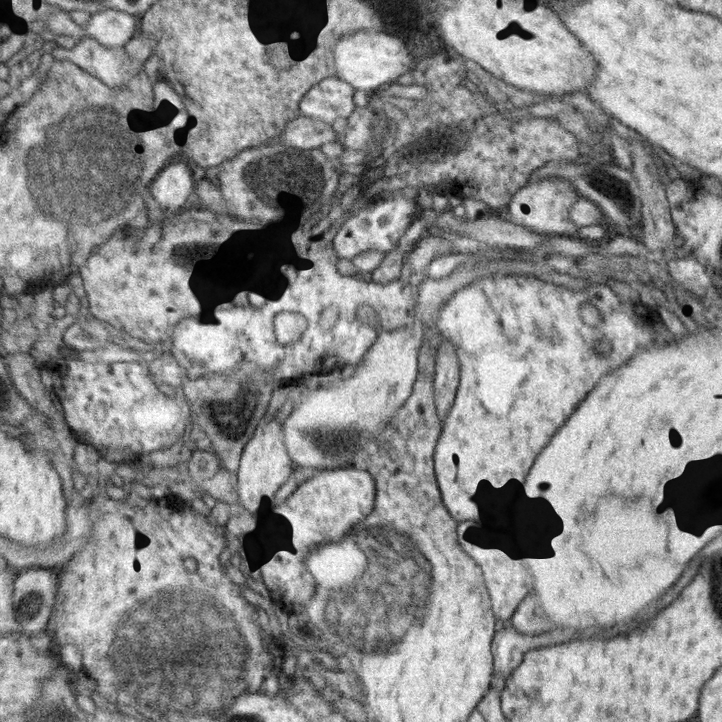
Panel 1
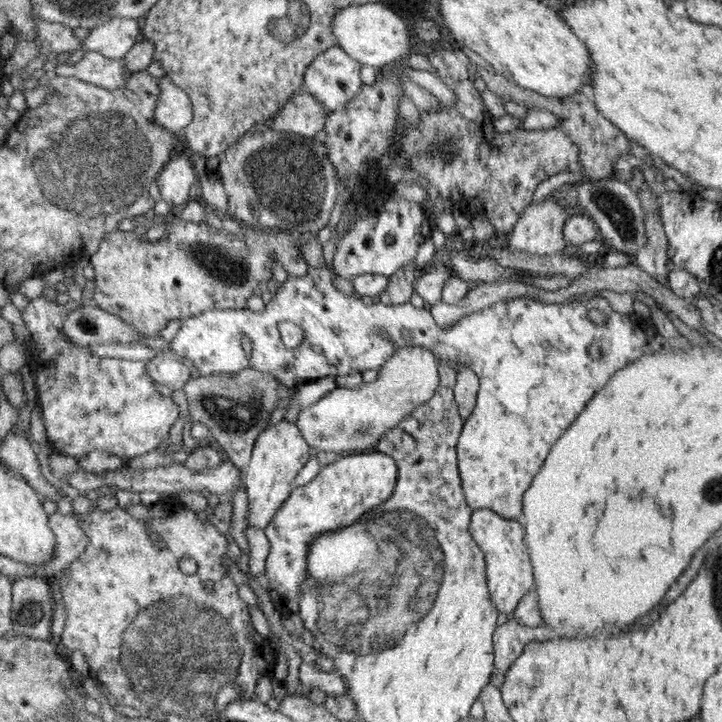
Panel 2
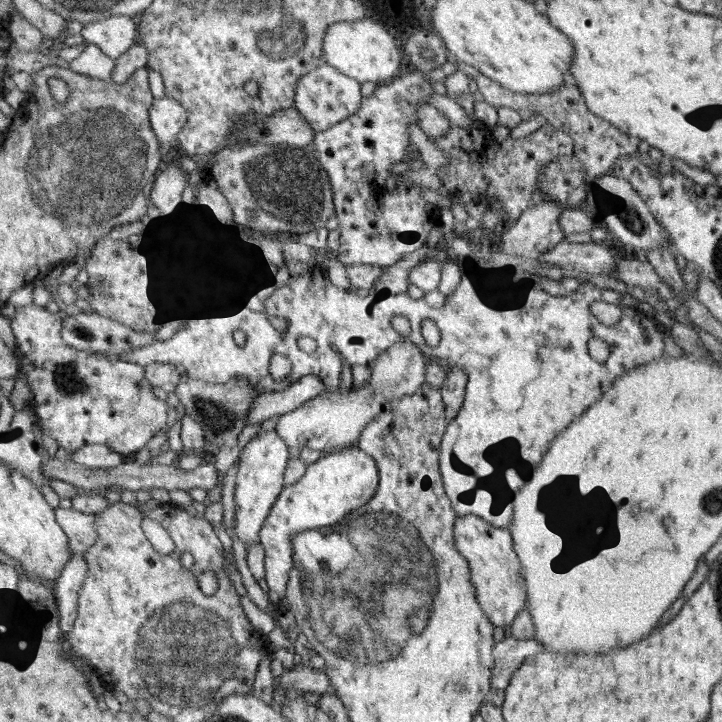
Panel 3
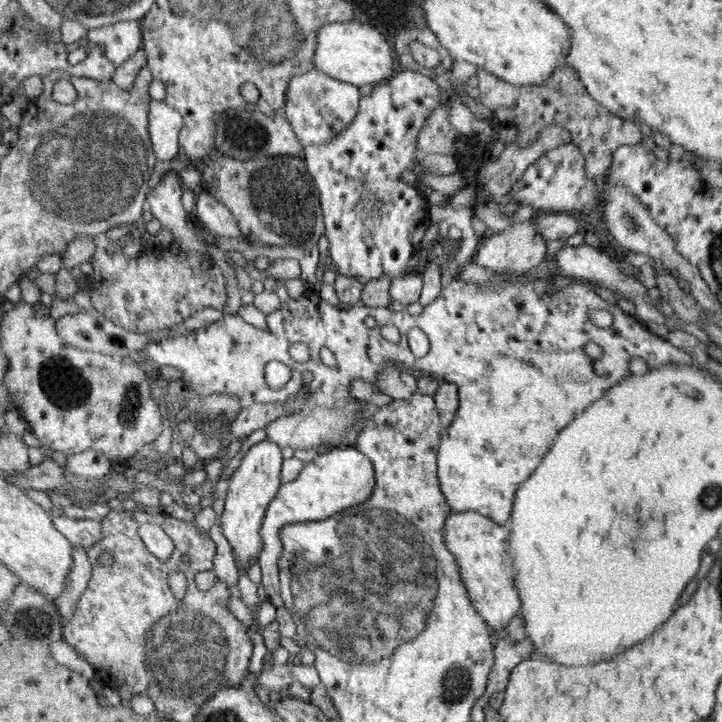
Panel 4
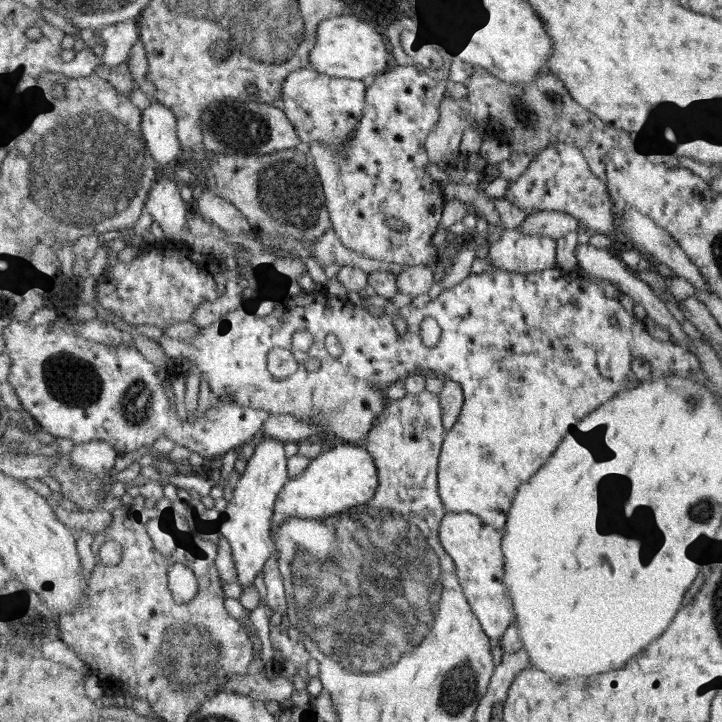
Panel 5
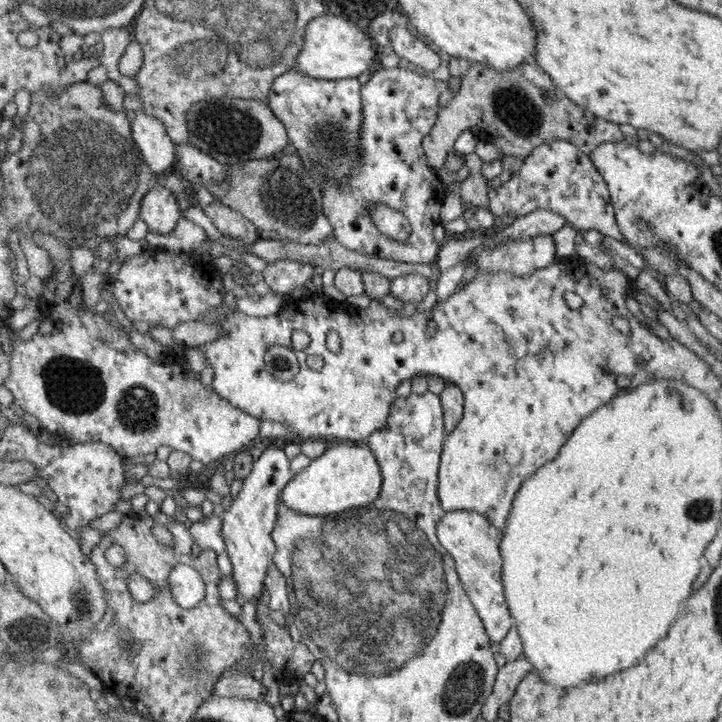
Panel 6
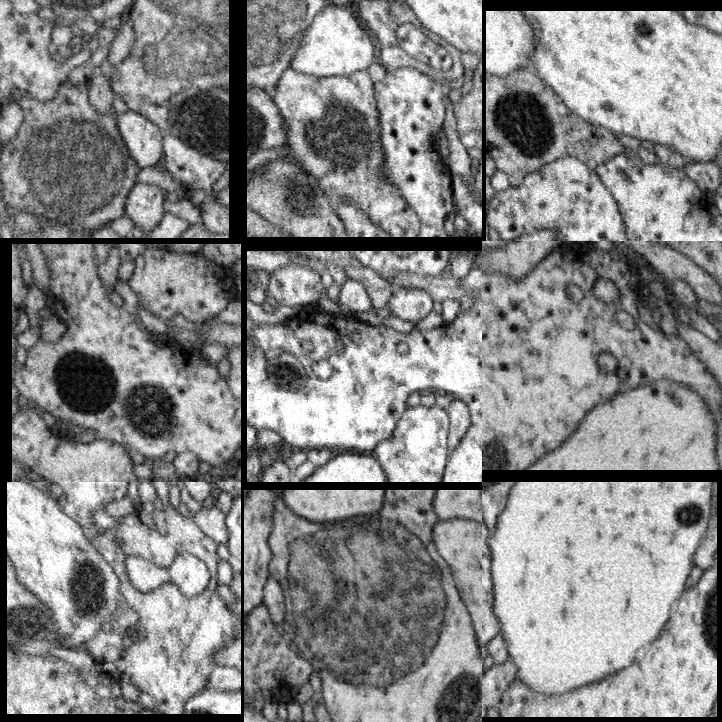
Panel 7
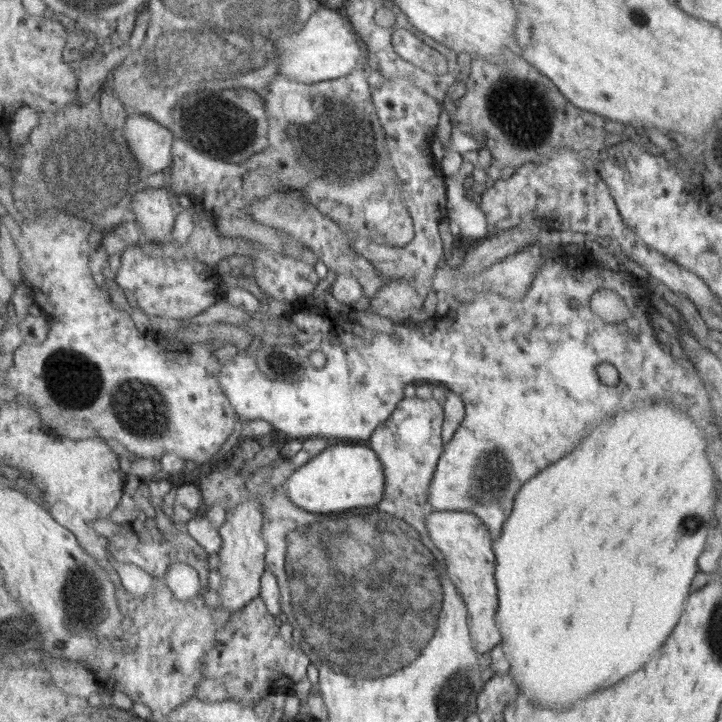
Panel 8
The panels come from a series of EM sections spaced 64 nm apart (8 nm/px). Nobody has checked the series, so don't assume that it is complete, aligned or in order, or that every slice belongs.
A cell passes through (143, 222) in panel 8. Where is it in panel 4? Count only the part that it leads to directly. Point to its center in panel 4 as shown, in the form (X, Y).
(166, 204)

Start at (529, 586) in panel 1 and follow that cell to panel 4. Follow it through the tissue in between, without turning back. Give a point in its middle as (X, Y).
(482, 545)

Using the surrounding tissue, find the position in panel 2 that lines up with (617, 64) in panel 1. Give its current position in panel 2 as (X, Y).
(626, 74)

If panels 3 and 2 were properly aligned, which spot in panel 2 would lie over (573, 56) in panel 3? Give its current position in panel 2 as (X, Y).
(580, 58)

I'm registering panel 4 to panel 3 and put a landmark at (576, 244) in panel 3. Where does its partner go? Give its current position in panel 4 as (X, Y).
(567, 248)

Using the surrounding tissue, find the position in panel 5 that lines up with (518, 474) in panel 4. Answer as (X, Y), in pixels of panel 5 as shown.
(517, 477)

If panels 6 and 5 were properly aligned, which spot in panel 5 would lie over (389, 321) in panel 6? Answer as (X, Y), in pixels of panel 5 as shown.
(390, 321)

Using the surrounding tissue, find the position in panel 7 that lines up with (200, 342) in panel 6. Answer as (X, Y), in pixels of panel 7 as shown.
(212, 342)

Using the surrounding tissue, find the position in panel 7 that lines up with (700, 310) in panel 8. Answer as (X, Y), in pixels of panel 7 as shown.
(700, 299)

